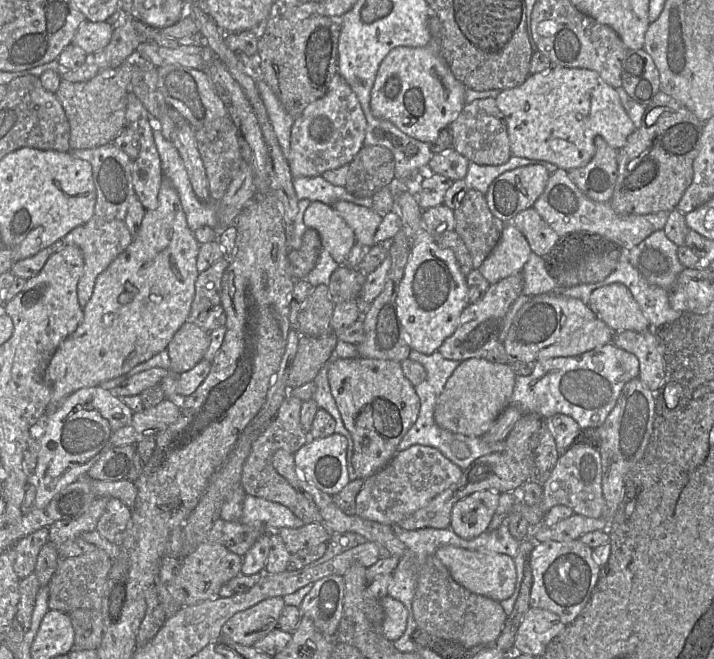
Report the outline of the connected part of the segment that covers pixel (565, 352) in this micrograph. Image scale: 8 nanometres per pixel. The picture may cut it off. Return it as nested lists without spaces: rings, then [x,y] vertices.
[[[596,318],[558,344],[541,349],[537,361],[557,358],[574,357],[612,342],[612,331],[601,319]]]

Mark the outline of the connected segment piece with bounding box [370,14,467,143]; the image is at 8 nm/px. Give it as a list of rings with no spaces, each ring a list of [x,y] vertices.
[[[435,14],[429,18],[431,40],[423,47],[398,46],[392,49],[381,62],[371,89],[370,107],[375,117],[392,122],[408,136],[419,141],[432,143],[443,128],[459,115],[465,106],[467,87],[452,73],[441,55],[441,23]]]

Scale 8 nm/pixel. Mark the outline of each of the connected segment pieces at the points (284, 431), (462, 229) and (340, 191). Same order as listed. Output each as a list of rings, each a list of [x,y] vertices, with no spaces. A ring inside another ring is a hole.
[[[290,395],[282,401],[276,415],[252,443],[251,451],[243,465],[241,486],[246,494],[282,504],[306,524],[313,522],[313,510],[307,497],[295,490],[272,465],[272,455],[276,450],[283,449],[294,454],[310,439],[308,432],[300,423],[302,402],[299,398]]]
[[[468,189],[453,211],[454,230],[472,257],[472,268],[479,270],[498,243],[506,223],[491,213],[486,196],[476,189]]]
[[[322,176],[294,177],[293,186],[299,200],[309,199],[329,205],[343,200],[372,208],[372,197],[356,197],[350,194],[345,187],[335,186],[326,181]]]

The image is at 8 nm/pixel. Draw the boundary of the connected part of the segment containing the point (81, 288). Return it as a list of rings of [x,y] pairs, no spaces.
[[[113,142],[90,149],[70,149],[69,153],[91,164],[96,190],[94,214],[83,225],[71,230],[62,240],[64,245],[75,245],[83,253],[84,269],[77,286],[77,296],[82,308],[93,293],[97,276],[132,242],[133,236],[125,224],[125,218],[135,193],[132,181],[133,160]]]

